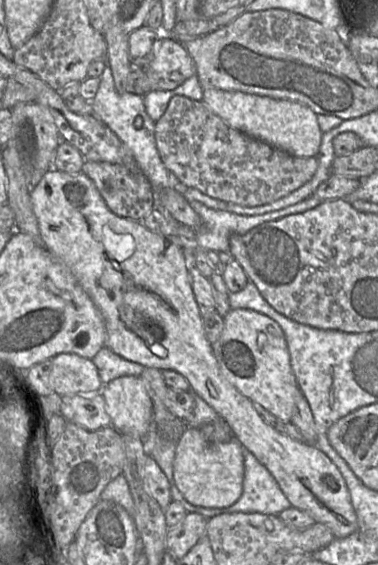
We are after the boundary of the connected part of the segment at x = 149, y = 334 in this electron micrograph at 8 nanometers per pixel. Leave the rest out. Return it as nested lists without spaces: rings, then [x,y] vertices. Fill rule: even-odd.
[[[48,170],[31,190],[41,244],[75,276],[101,312],[106,325],[106,346],[121,357],[144,367],[174,370],[189,382],[191,391],[210,405],[229,426],[233,437],[263,464],[277,481],[291,507],[326,525],[335,538],[344,538],[358,527],[349,490],[337,466],[314,443],[299,442],[279,433],[260,416],[256,405],[222,374],[211,343],[206,337],[203,317],[196,301],[181,239],[148,229],[142,221],[120,217],[109,210],[94,182],[83,172],[70,174]]]

